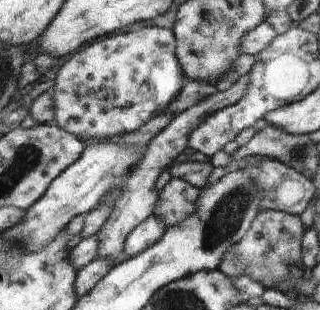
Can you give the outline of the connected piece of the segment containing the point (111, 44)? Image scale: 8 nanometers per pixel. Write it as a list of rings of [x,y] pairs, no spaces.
[[[143,27],[124,34],[114,33],[99,38],[76,52],[57,72],[51,90],[53,122],[56,126],[76,135],[80,140],[106,140],[111,136],[135,131],[147,120],[164,113],[178,96],[186,79],[176,56],[176,37],[166,27]]]

